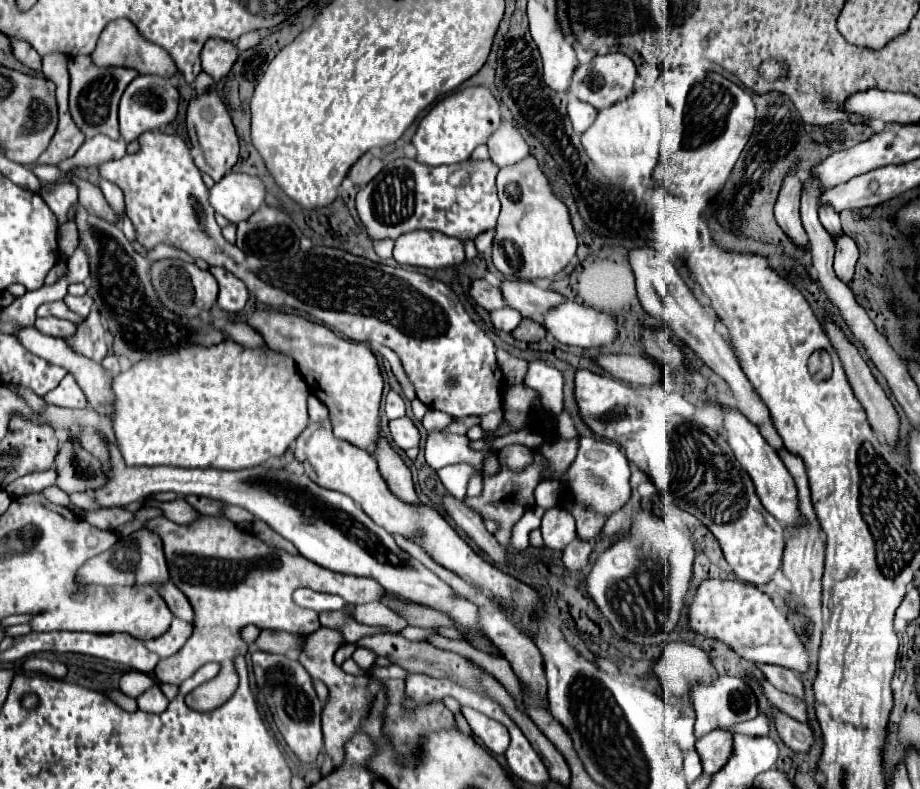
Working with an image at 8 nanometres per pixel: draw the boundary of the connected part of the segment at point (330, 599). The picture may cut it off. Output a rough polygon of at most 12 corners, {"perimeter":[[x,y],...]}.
{"perimeter":[[307,588],[293,594],[295,602],[315,612],[343,610],[347,602],[333,594]]}

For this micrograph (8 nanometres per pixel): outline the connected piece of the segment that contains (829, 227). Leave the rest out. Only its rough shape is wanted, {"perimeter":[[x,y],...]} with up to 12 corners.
{"perimeter":[[819,208],[819,220],[831,236],[843,234],[839,212]]}

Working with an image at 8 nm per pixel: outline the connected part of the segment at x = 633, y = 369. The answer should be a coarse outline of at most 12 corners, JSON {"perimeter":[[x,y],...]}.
{"perimeter":[[599,354],[593,358],[611,376],[659,384],[659,366],[643,356]]}

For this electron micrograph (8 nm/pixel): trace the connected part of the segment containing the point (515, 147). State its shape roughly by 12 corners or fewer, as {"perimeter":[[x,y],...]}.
{"perimeter":[[507,120],[489,136],[487,148],[499,168],[529,152],[519,128]]}

